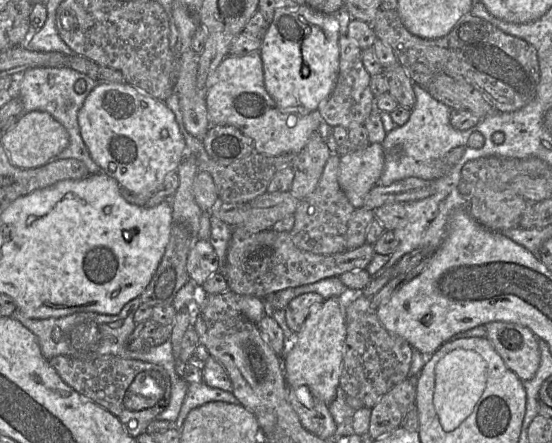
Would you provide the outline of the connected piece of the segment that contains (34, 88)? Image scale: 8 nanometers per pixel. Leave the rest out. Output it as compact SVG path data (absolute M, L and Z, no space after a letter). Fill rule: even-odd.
M34 67L29 68L20 75L18 96L23 104L23 112L46 111L61 123L69 134L68 146L56 159L78 159L82 161L90 174L101 172L101 168L91 158L81 135L78 123L78 112L82 108L86 97L99 84L84 73L71 68ZM83 80L86 88L83 93L77 93L74 86L77 81Z

